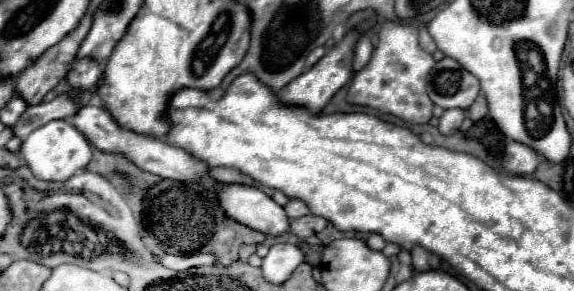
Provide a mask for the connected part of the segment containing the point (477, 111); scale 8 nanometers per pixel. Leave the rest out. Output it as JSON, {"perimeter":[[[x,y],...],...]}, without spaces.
{"perimeter":[[[479,94],[477,100],[475,100],[475,104],[469,108],[469,118],[471,118],[473,122],[477,122],[477,120],[485,118],[487,112],[489,112],[489,110],[487,110],[487,100],[485,100],[483,94]]]}

